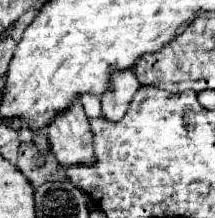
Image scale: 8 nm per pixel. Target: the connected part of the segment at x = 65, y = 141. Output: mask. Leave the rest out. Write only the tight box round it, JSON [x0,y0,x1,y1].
[47,97,93,165]

